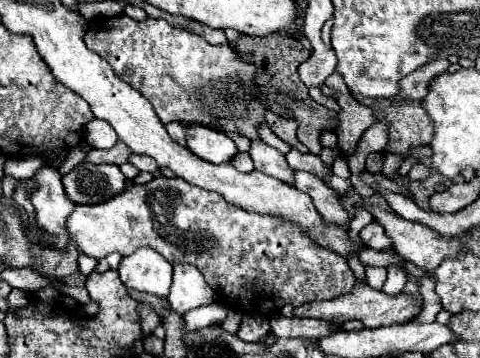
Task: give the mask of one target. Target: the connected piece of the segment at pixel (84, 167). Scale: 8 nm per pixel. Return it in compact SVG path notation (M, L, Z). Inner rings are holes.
M81 163L63 175L67 197L75 205L97 205L109 201L125 189L127 177L115 165Z

